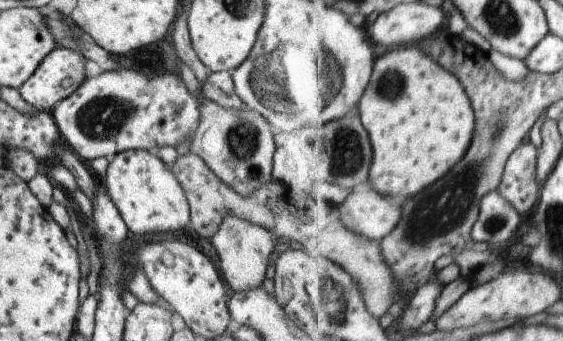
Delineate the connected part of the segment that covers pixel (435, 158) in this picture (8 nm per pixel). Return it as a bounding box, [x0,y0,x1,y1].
[361,45,476,199]

